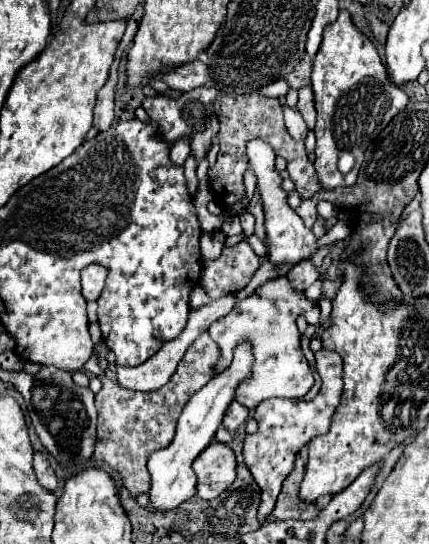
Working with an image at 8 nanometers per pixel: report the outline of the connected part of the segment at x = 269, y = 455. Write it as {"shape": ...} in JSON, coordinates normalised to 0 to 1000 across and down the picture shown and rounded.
{"shape":[[[746,642],[734,651],[734,676],[751,697],[751,715],[727,737],[671,737],[671,733],[620,733],[597,748],[592,770],[601,774],[601,796],[578,800],[569,811],[569,844],[601,884],[611,899],[611,925],[601,936],[606,961],[629,947],[639,936],[643,914],[653,906],[657,884],[667,873],[681,866],[685,855],[685,836],[699,829],[709,814],[718,814],[727,803],[751,800],[769,785],[769,767],[779,752],[793,741],[793,719],[797,719],[797,656],[783,645],[760,645]]]}

